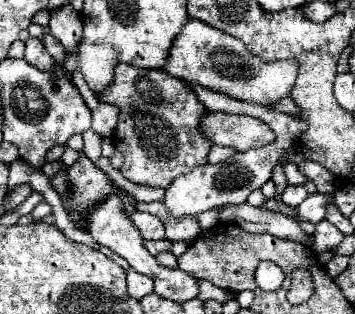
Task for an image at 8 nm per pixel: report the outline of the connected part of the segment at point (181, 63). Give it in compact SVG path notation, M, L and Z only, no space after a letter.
M189 20L173 42L163 70L175 78L185 80L187 84L199 84L207 90L225 94L235 100L273 106L279 100L287 98L293 90L293 84L297 80L297 68L299 66L293 59L263 62L261 58L253 56L241 40L217 28L211 28L201 20Z

